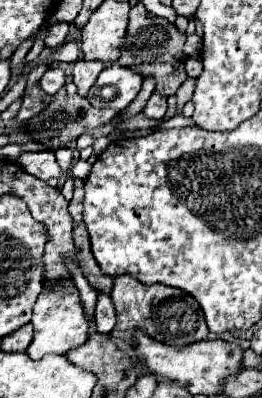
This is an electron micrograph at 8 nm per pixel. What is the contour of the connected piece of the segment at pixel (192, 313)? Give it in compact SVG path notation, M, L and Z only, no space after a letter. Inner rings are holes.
M119 275L113 279L111 299L113 299L115 311L117 311L117 331L121 333L119 337L123 341L127 341L127 337L131 337L129 333L135 327L145 329L145 333L155 337L157 341L163 341L169 345L179 345L179 347L195 343L195 341L203 341L209 335L203 309L191 295L187 295L185 291L181 291L177 287L169 287L169 285L161 285L161 283L145 285L145 283L137 281L135 277Z

